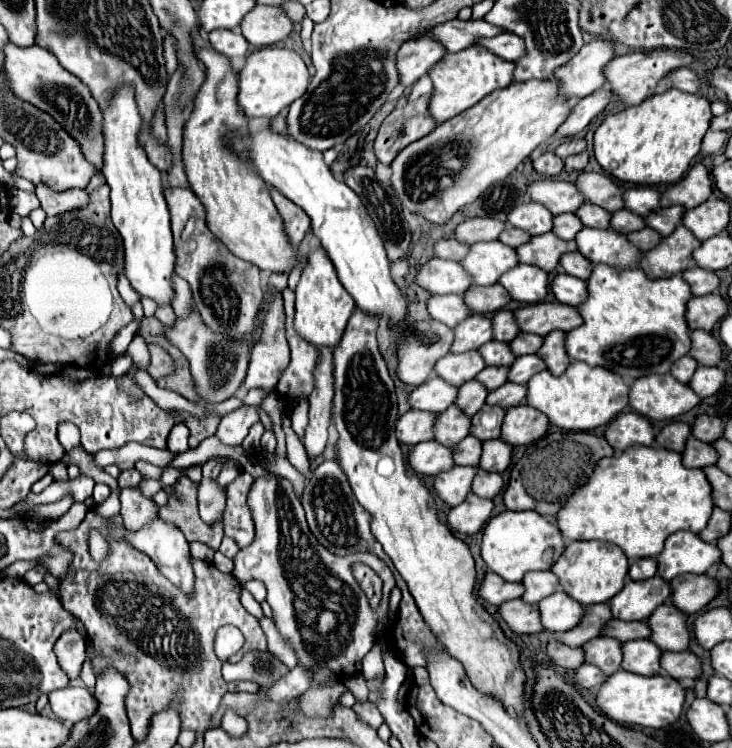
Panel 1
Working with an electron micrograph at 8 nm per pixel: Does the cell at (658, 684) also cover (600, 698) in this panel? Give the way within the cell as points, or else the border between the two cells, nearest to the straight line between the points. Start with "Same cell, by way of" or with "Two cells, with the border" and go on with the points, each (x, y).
Same cell, by way of (617, 687)

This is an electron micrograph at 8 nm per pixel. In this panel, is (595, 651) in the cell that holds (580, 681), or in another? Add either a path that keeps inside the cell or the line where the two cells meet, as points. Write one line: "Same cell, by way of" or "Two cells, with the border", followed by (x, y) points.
Two cells, with the border (584, 662), (591, 665), (595, 665), (595, 667), (601, 669), (601, 671), (607, 676)

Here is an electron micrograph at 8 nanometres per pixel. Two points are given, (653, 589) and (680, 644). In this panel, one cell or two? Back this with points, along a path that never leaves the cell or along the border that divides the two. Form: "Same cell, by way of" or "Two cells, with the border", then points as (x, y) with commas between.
Two cells, with the border (646, 621), (651, 616), (651, 613), (653, 613), (653, 611), (655, 611), (655, 609), (659, 607), (659, 605), (668, 602)

